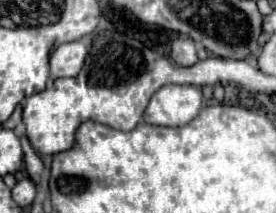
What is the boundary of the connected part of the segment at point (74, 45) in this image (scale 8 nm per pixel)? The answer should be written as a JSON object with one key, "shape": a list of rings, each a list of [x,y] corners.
{"shape":[[[80,41],[64,43],[56,47],[50,55],[50,77],[76,77],[84,65],[84,59],[88,55],[88,47]]]}

